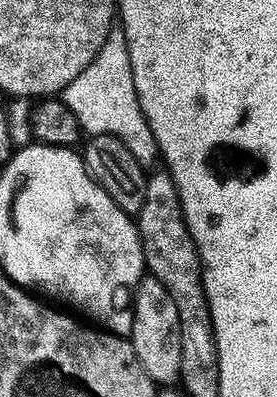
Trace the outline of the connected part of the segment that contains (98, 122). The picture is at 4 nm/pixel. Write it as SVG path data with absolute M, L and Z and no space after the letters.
M112 28L102 50L90 62L90 66L64 88L62 99L79 118L81 129L87 135L118 137L145 170L151 169L154 162L157 163L159 152L153 131L149 129L145 115L142 114L141 103L138 102L129 46L122 28Z

